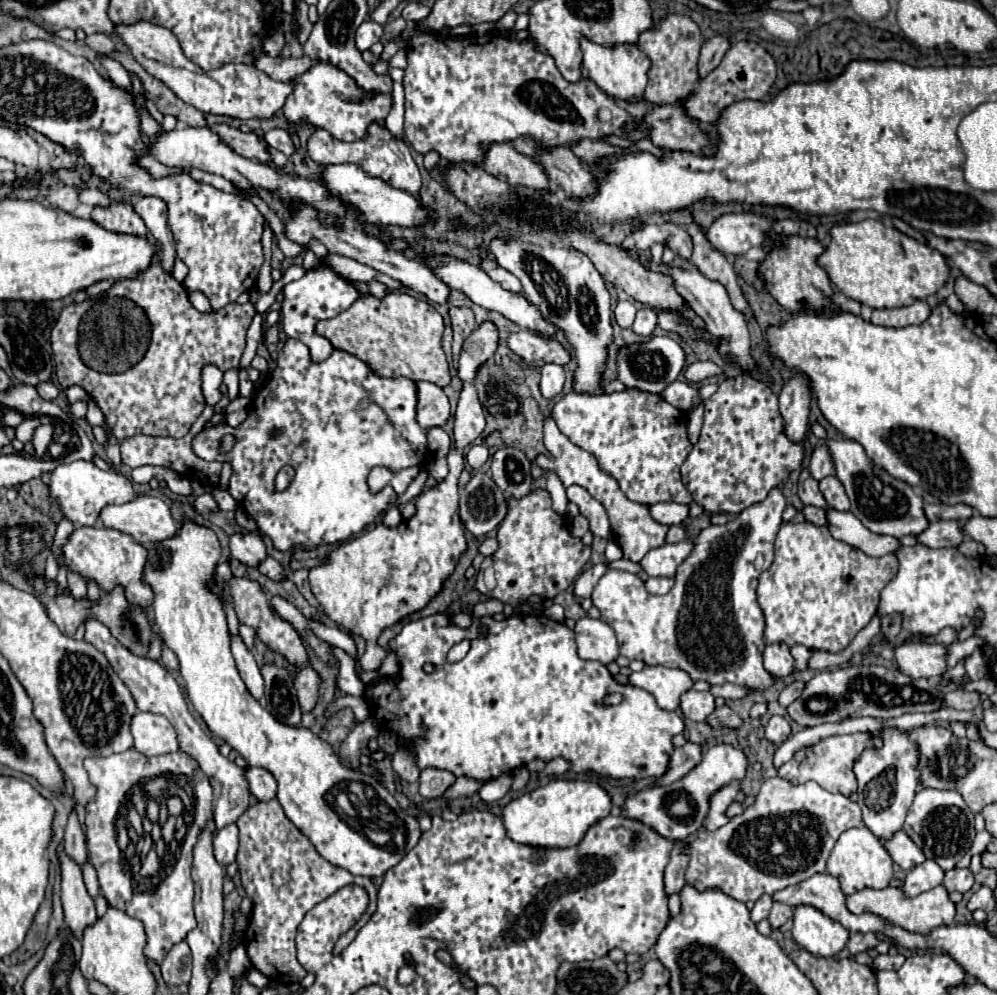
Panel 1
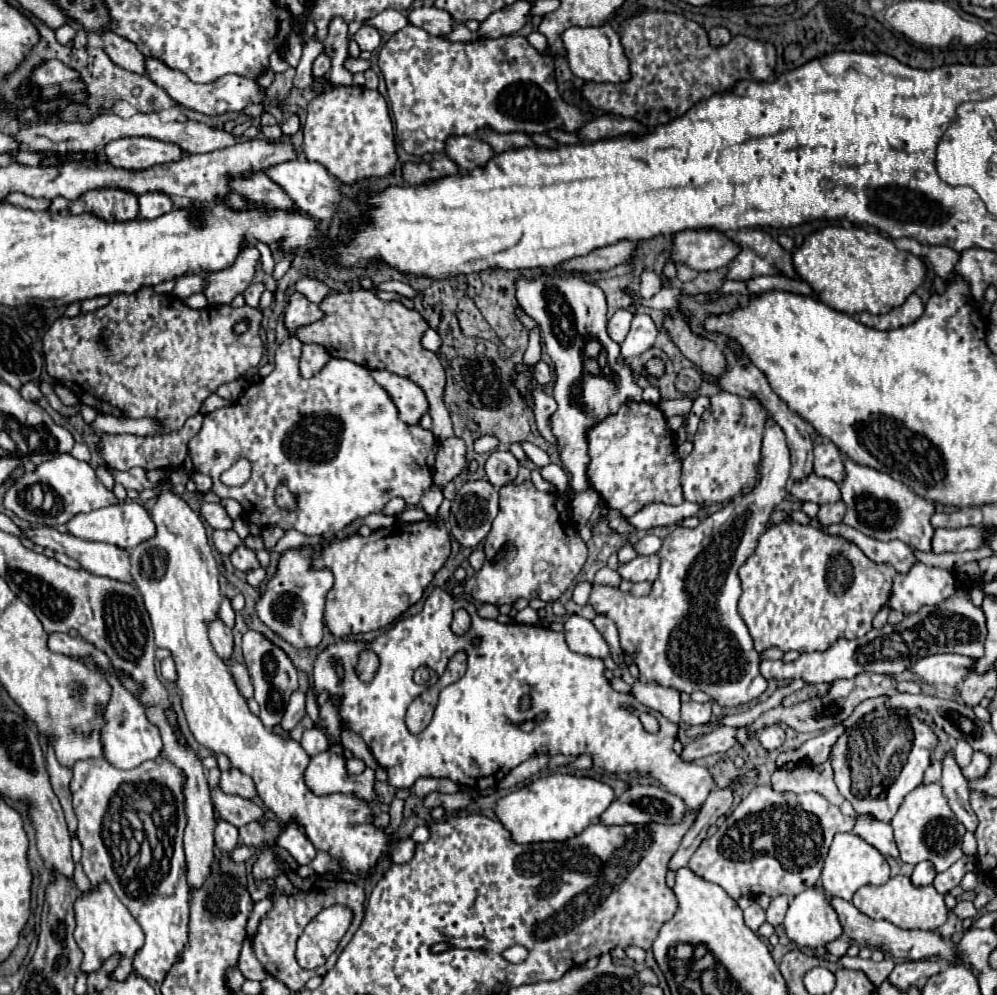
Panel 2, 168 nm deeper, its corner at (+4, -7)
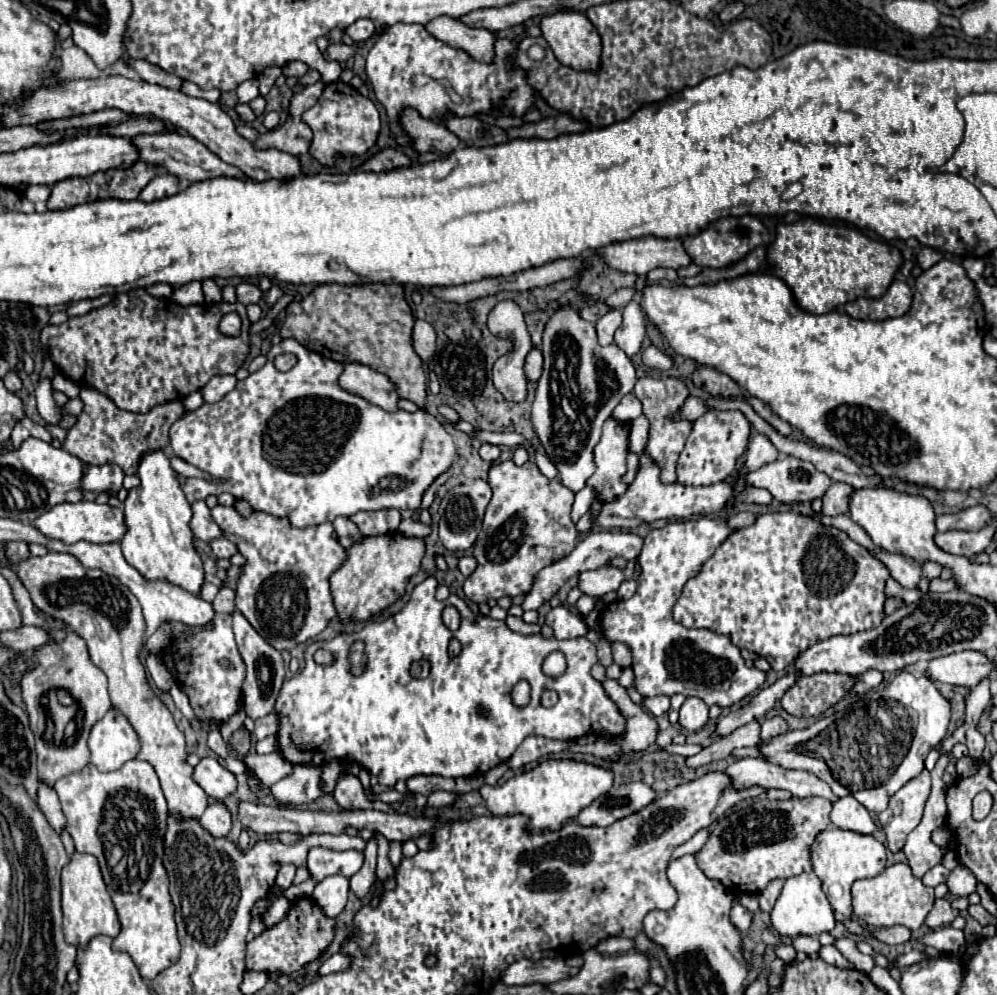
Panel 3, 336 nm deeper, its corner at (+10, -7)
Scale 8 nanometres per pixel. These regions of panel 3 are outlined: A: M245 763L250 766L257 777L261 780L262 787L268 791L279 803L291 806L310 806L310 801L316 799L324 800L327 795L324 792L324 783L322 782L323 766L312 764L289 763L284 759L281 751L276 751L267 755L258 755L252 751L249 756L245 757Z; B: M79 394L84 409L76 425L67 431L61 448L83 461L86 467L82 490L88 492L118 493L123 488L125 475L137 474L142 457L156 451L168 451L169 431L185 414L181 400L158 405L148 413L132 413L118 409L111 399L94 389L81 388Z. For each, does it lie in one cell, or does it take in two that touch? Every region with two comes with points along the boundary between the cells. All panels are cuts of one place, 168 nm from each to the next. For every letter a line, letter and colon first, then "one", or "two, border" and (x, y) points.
A: two, border (293, 765), (287, 775), (266, 789)
B: two, border (86, 466), (115, 463), (125, 474)

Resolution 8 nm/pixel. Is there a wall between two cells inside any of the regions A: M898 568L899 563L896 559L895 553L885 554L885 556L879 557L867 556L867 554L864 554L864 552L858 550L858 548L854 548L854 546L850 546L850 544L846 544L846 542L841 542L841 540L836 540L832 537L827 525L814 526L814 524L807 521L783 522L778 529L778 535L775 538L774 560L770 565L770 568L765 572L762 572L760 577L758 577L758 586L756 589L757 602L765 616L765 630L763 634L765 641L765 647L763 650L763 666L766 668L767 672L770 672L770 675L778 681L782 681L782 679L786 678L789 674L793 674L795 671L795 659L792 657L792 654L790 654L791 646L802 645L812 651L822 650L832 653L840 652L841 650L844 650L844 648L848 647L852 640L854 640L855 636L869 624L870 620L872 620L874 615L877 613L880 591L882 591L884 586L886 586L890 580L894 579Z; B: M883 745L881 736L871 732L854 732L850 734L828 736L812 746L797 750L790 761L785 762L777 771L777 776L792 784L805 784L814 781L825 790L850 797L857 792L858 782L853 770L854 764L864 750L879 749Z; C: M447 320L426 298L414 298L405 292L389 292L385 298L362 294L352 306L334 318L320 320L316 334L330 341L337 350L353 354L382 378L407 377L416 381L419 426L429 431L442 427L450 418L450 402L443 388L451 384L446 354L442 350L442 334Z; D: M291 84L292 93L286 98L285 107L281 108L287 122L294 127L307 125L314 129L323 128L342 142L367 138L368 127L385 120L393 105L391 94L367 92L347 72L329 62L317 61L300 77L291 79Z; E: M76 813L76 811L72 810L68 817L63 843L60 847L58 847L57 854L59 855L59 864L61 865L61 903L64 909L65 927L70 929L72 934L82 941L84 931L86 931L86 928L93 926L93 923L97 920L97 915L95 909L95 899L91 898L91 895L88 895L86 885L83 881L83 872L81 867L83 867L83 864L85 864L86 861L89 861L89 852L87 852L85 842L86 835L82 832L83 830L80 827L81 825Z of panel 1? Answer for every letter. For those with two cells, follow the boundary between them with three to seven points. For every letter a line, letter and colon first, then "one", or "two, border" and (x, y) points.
A: two, border (765, 644), (783, 641), (789, 647)
B: one
C: two, border (416, 381), (431, 381), (442, 388)
D: one
E: two, border (62, 844), (63, 851), (81, 866)

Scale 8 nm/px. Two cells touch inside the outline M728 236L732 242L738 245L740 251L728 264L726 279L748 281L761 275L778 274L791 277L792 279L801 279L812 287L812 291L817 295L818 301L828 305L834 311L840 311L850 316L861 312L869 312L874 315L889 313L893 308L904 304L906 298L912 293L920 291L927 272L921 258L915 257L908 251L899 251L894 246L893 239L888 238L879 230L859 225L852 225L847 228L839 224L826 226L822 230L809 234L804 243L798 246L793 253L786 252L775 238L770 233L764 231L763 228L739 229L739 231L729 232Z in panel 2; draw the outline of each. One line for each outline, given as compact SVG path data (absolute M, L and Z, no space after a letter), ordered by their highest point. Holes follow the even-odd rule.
M839 224L826 226L822 230L812 232L804 243L793 251L792 264L798 278L806 281L817 295L818 301L828 305L834 311L840 311L853 316L861 312L874 315L889 313L893 308L904 304L912 293L920 291L925 281L926 266L919 257L908 251L898 250L892 238L888 238L879 230L852 225L843 227Z
M744 228L728 233L740 251L730 264L726 279L748 281L761 275L782 274L797 279L792 254L786 252L763 228Z

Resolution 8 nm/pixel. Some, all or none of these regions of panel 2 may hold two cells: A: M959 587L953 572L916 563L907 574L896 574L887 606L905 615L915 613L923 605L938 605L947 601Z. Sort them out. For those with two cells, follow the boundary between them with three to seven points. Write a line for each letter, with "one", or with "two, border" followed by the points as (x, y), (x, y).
A: one

